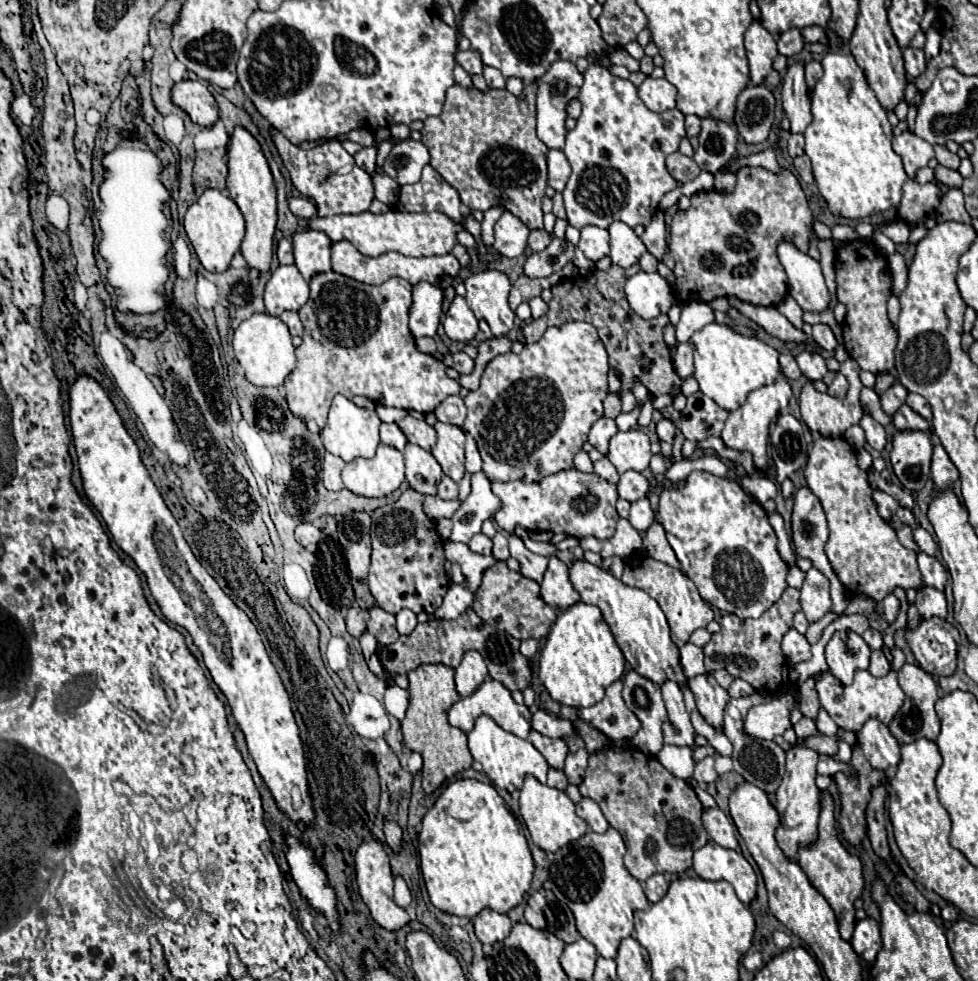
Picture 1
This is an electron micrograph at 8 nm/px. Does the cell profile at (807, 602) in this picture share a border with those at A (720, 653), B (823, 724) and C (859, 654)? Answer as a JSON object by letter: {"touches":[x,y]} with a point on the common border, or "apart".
{"A":{"touches":[799,600]},"B":"apart","C":"apart"}

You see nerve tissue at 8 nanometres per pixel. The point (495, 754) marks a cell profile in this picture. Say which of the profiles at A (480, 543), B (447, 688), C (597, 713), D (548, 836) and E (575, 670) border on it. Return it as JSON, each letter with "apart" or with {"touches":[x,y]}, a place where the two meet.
{"A":"apart","B":{"touches":[468,747]},"C":"apart","D":{"touches":[534,776]},"E":"apart"}

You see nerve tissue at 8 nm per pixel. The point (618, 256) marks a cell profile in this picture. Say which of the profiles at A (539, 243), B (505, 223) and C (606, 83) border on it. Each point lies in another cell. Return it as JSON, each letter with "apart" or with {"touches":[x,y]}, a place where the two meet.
{"A":"apart","B":"apart","C":{"touches":[621,221]}}

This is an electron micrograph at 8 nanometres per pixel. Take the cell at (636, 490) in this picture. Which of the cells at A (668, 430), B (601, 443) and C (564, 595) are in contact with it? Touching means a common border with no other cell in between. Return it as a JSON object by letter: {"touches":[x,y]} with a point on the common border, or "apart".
{"A":"apart","B":"apart","C":"apart"}

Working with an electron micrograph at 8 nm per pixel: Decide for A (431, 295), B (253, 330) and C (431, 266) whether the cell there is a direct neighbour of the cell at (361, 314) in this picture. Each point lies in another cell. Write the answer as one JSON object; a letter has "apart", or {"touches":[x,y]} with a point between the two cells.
{"A":{"touches":[408,315]},"B":{"touches":[293,368]},"C":{"touches":[371,284]}}

